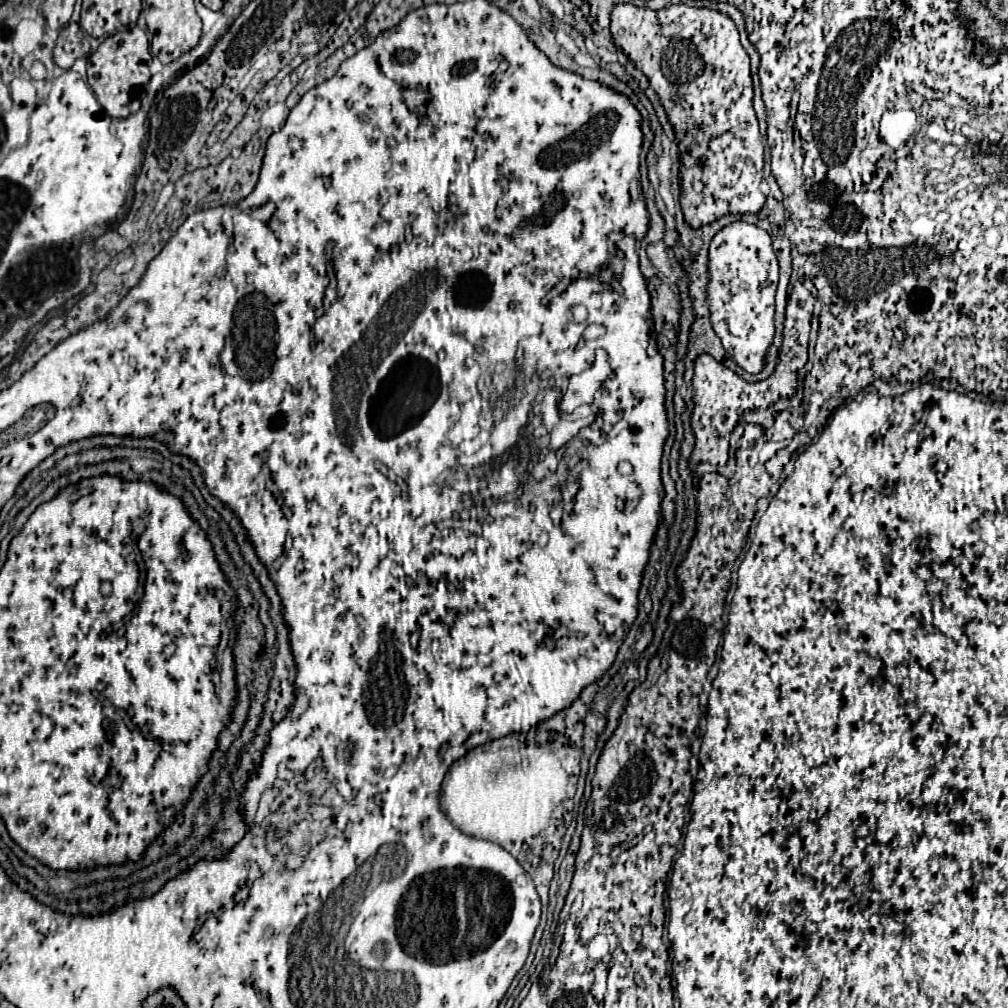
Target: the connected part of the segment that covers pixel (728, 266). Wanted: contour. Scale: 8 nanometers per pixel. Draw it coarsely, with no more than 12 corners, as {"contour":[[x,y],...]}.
{"contour":[[735,221],[709,245],[707,305],[759,373],[779,279],[771,237]]}

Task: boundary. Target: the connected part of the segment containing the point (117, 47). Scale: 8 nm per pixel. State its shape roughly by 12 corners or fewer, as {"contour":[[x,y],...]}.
{"contour":[[141,27],[87,57],[89,85],[111,117],[141,107],[151,77]]}

